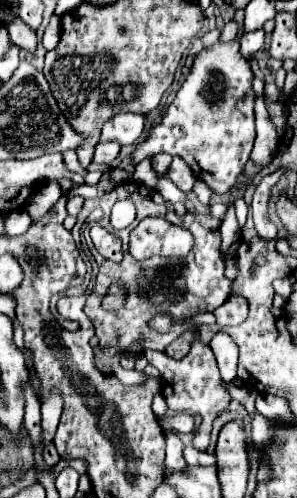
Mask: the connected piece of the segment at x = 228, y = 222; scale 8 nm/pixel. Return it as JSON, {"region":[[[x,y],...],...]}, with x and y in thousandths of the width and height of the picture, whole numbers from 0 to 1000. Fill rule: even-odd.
{"region":[[[788,404],[774,408],[758,438],[744,446],[741,454],[741,472],[747,484],[741,508],[754,528],[768,512],[768,498],[808,478],[808,458],[795,440],[785,410]]]}

